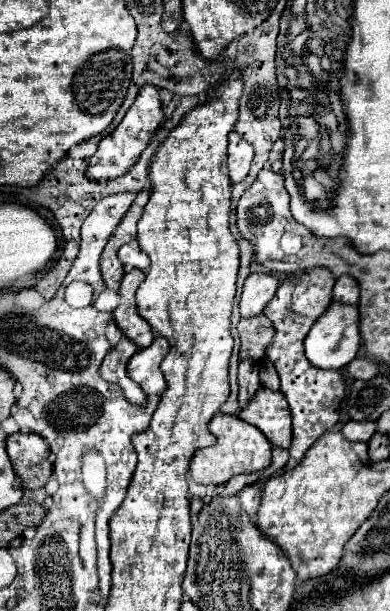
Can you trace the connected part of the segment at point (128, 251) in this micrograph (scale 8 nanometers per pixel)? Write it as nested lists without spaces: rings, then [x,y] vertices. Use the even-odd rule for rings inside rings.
[[[137,240],[121,246],[119,250],[119,260],[125,264],[125,268],[139,268],[143,272],[149,270],[149,256],[137,246]]]

